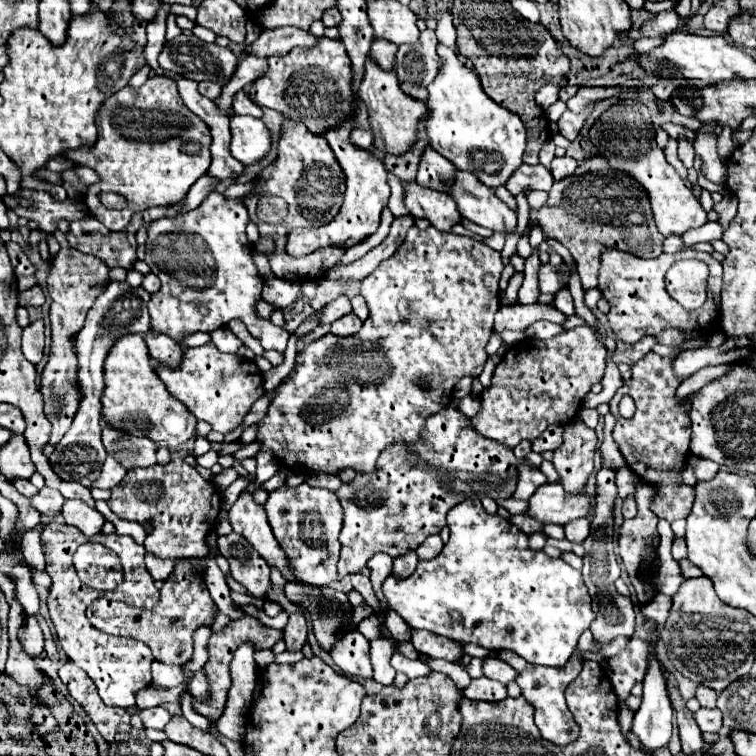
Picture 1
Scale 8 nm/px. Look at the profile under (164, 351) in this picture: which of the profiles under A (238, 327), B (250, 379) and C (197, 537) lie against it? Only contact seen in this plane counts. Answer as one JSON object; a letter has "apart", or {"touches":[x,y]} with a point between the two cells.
{"A":"apart","B":{"touches":[171,367]},"C":"apart"}

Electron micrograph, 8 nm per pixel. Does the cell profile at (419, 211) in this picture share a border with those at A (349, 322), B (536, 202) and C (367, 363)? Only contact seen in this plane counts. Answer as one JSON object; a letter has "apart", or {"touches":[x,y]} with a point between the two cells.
{"A":"apart","B":"apart","C":{"touches":[439,230]}}

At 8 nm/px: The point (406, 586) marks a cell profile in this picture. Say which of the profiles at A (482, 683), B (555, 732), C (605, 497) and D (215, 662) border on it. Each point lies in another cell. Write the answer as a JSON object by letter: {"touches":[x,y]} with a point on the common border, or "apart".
{"A":"apart","B":{"touches":[535,663]},"C":{"touches":[590,597]},"D":"apart"}

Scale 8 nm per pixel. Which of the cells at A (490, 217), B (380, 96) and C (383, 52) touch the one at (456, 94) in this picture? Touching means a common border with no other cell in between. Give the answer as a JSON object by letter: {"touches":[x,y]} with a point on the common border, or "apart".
{"A":{"touches":[476,177]},"B":{"touches":[427,111]},"C":"apart"}

